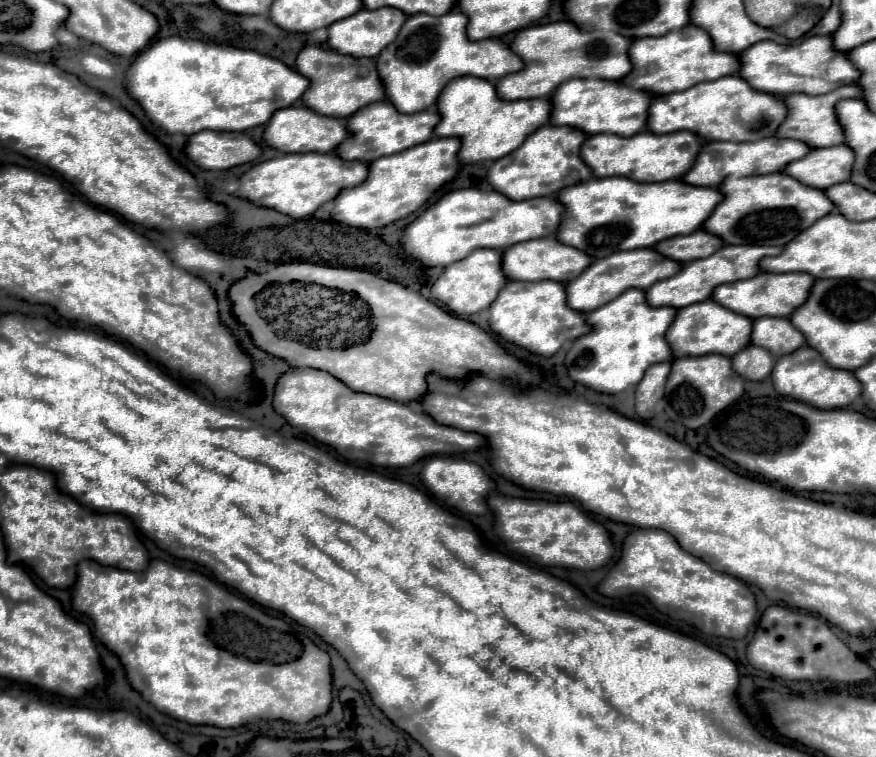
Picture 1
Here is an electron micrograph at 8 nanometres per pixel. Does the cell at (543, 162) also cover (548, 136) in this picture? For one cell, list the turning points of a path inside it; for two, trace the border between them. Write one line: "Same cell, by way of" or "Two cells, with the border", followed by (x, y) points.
Same cell, by way of (535, 158)

